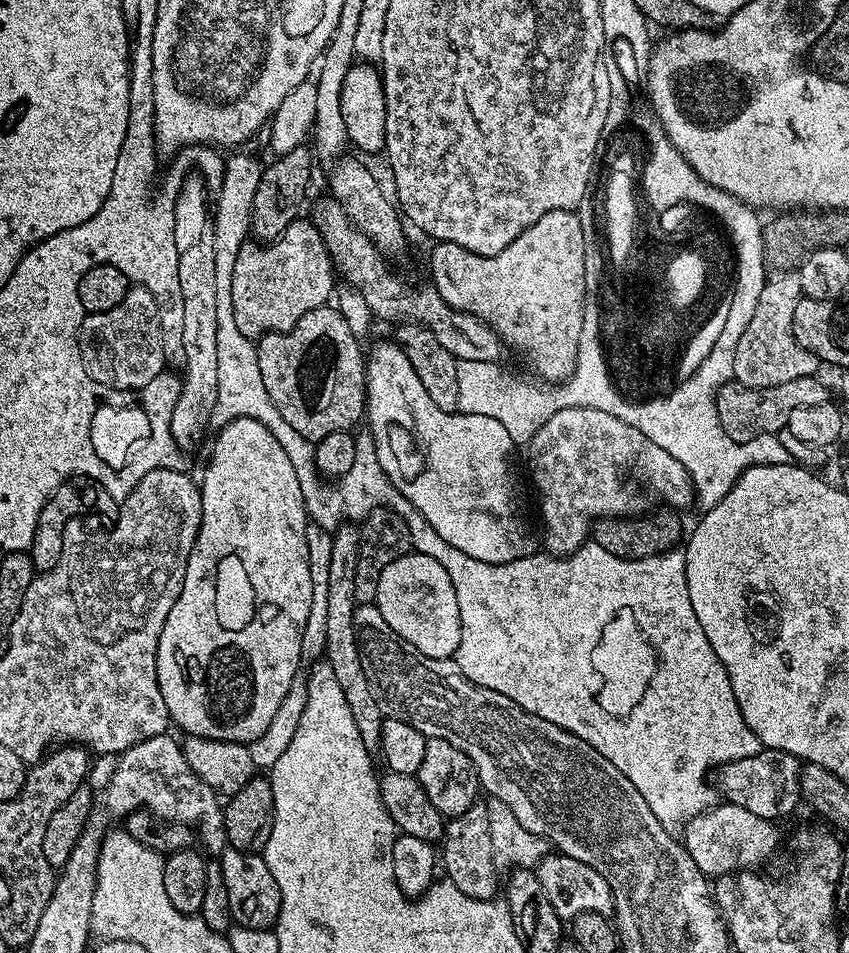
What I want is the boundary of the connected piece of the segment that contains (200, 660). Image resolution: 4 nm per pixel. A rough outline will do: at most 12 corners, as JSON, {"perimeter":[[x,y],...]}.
{"perimeter":[[219,429],[158,686],[181,733],[249,745],[298,679],[302,486]]}

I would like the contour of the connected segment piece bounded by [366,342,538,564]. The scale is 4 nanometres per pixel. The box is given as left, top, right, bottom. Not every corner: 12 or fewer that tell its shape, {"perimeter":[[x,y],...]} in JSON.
{"perimeter":[[395,342],[366,424],[388,481],[450,546],[505,564],[520,517],[497,420],[438,410]]}

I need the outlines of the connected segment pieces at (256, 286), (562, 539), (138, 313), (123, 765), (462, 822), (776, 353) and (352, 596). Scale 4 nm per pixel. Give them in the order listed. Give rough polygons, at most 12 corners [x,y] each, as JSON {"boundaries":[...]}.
{"boundaries":[[[311,219],[245,242],[234,319],[253,342],[333,299]],[[593,408],[527,444],[544,544],[569,556],[644,487],[693,503],[681,461]],[[129,287],[85,315],[80,353],[96,384],[134,391],[166,365],[158,306]],[[171,735],[119,753],[104,808],[229,847],[221,797]],[[488,804],[444,829],[442,868],[462,894],[490,900],[496,851]],[[799,271],[767,277],[734,350],[735,383],[819,373],[792,333]],[[360,529],[332,533],[326,662],[358,734],[380,751],[380,714],[354,630]]]}

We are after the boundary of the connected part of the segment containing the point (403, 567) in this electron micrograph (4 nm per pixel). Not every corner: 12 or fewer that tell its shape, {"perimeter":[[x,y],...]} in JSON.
{"perimeter":[[420,552],[382,570],[375,606],[426,658],[462,642],[450,574]]}

